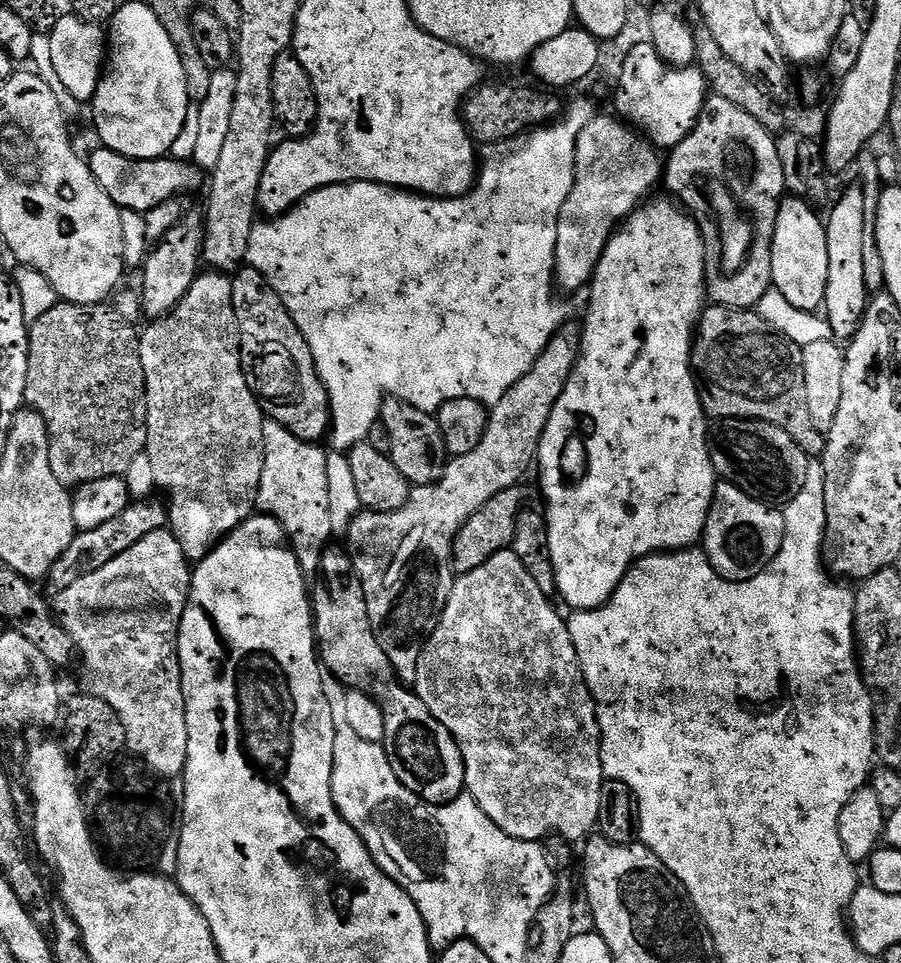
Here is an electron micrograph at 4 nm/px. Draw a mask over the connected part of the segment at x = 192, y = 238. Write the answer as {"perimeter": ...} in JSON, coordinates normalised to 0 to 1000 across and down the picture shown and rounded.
{"perimeter":[[[210,219],[198,235],[185,241],[165,261],[158,276],[158,322],[165,331],[178,331],[195,319],[218,290],[224,272],[226,256],[225,225]]]}

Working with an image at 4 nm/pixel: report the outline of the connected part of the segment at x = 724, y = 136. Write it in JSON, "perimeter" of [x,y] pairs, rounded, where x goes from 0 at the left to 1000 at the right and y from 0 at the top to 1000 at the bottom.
{"perimeter":[[[794,98],[787,99],[782,103],[775,127],[752,147],[751,156],[755,157],[755,187],[759,197],[750,197],[759,209],[755,213],[774,233],[777,234],[777,242],[789,252],[800,250],[797,229],[791,221],[791,217],[784,202],[784,195],[776,189],[780,183],[786,183],[789,179],[795,179],[804,170],[804,165],[808,162],[808,157],[816,150],[822,150],[830,157],[830,162],[835,165],[835,185],[832,185],[832,195],[852,195],[852,191],[861,191],[861,195],[872,196],[872,181],[868,181],[868,168],[863,165],[863,152],[861,141],[852,136],[841,123],[832,123],[824,110],[815,110],[815,106],[809,106],[807,102],[801,102]]]}

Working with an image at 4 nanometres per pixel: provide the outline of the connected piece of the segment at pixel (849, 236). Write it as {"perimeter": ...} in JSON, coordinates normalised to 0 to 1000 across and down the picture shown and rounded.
{"perimeter":[[[953,193],[939,196],[929,206],[928,213],[926,212],[927,208],[918,217],[920,220],[915,234],[917,264],[921,267],[921,285],[917,293],[912,324],[921,334],[925,350],[929,354],[941,355],[953,343],[966,310],[959,287],[959,256],[961,256],[961,243],[966,240],[966,234],[961,231],[961,206]]]}

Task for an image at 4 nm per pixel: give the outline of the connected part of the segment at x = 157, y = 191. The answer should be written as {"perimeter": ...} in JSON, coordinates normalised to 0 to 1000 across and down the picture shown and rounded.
{"perimeter":[[[114,152],[108,155],[100,162],[104,185],[135,218],[159,222],[171,218],[171,214],[180,214],[180,210],[203,205],[203,199],[213,199],[222,191],[223,175],[213,168],[194,164],[150,166]]]}

